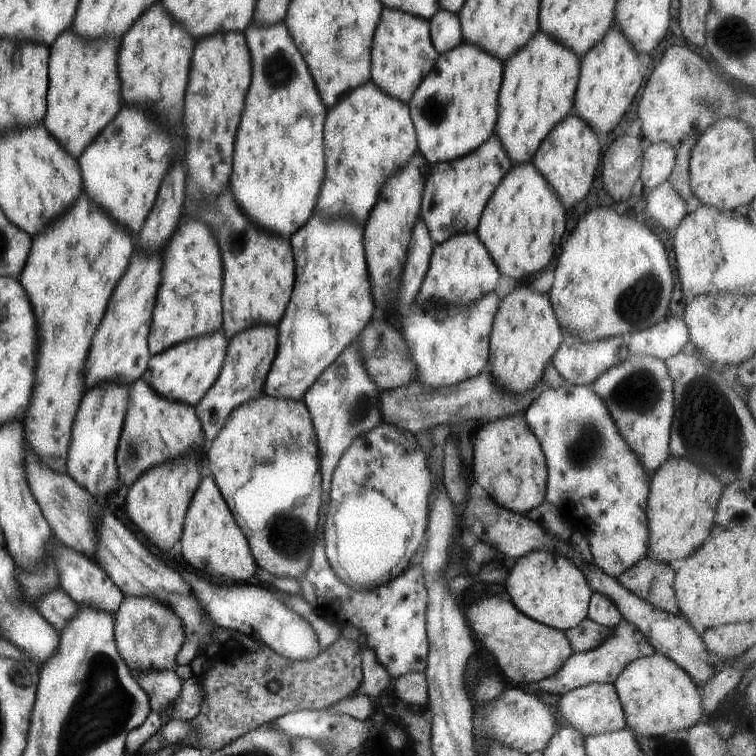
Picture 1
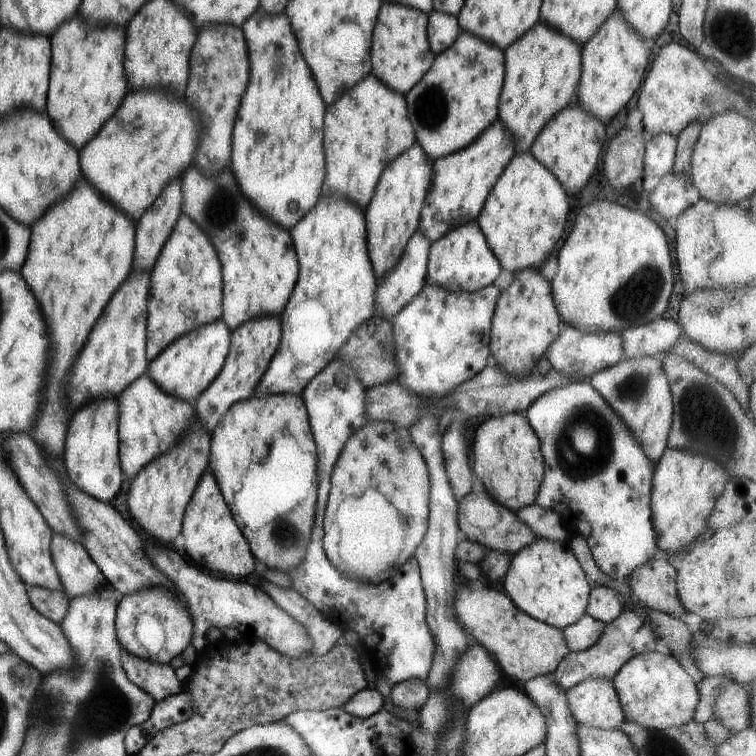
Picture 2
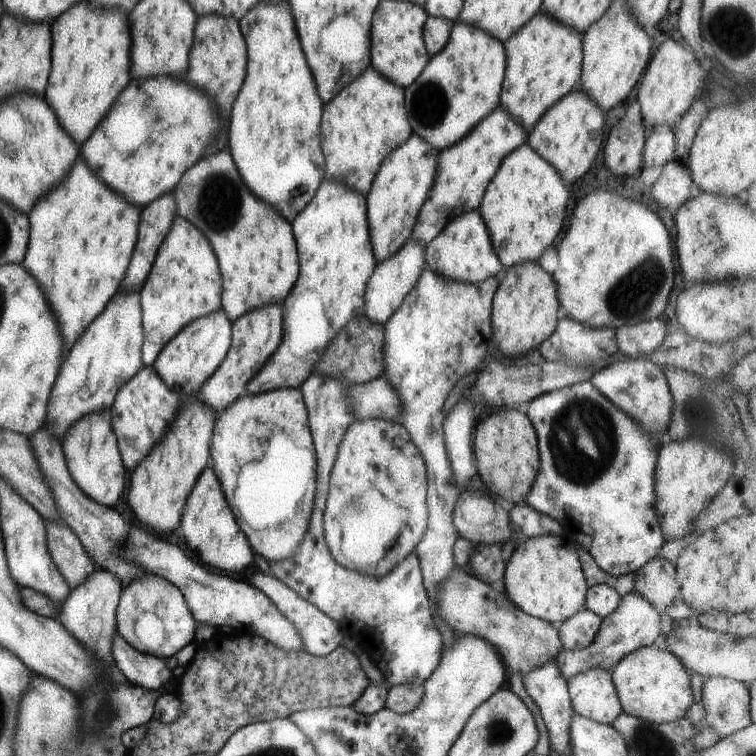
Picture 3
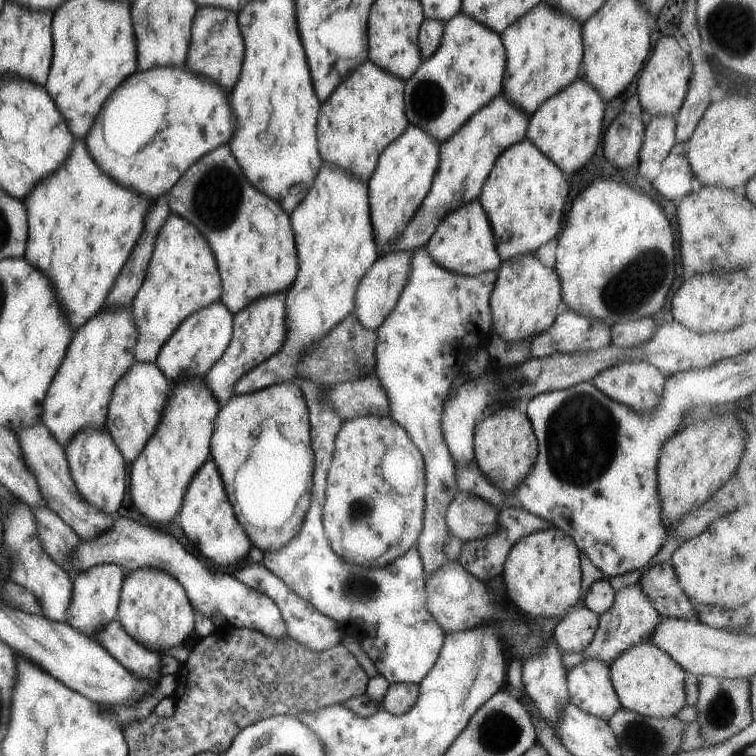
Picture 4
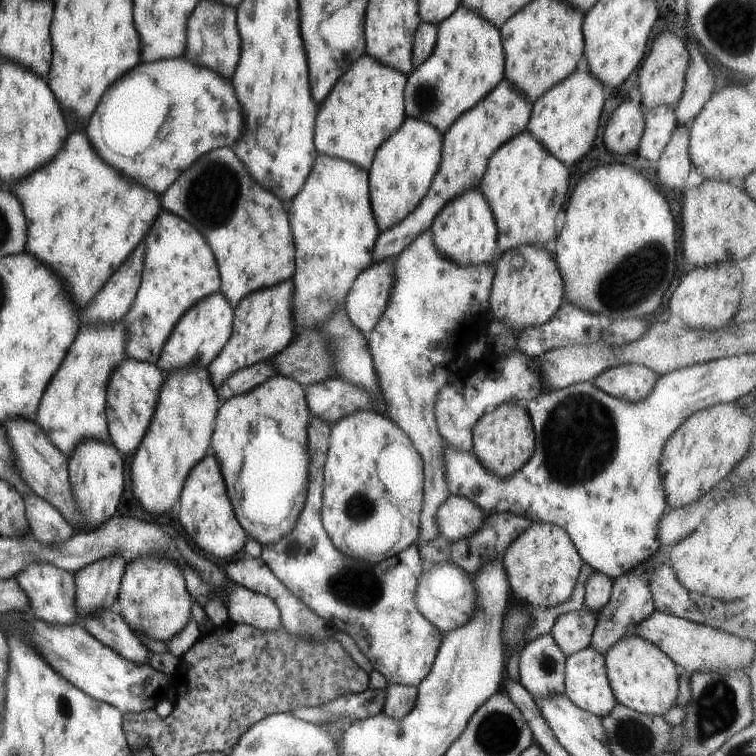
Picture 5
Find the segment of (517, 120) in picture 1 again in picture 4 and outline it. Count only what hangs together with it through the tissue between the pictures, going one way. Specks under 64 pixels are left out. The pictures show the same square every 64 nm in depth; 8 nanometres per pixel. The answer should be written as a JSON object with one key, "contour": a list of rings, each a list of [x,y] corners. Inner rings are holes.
{"contour":[[[543,1],[508,26],[500,37],[505,51],[502,94],[527,115],[577,78],[583,61],[581,23]]]}

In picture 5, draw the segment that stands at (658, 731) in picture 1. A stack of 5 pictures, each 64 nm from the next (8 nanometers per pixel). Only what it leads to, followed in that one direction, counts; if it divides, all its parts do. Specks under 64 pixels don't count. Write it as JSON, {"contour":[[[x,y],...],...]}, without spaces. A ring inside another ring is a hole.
{"contour":[[[635,635],[617,641],[603,655],[606,675],[615,700],[620,705],[646,715],[665,714],[675,705],[679,670],[654,644]]]}

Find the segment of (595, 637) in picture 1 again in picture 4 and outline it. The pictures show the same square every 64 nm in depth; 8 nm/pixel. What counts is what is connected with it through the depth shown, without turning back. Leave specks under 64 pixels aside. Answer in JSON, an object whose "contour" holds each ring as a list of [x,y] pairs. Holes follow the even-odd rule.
{"contour":[[[575,606],[565,613],[551,630],[551,638],[563,653],[582,651],[592,639],[598,615],[588,608]]]}

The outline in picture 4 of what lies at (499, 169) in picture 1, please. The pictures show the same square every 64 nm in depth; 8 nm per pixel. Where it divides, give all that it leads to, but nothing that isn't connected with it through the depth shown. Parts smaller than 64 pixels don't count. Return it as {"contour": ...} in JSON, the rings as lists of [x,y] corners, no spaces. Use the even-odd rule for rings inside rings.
{"contour":[[[501,90],[452,137],[443,141],[439,145],[437,170],[433,174],[429,192],[417,207],[417,212],[409,219],[407,226],[395,239],[391,251],[423,247],[446,214],[477,199],[498,155],[526,136],[527,116],[529,115],[521,109],[511,105]]]}

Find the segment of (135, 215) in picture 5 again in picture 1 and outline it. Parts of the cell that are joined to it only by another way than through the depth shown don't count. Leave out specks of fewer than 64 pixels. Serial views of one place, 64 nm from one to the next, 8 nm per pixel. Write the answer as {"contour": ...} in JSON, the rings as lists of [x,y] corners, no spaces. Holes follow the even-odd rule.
{"contour":[[[85,194],[77,198],[77,202],[61,216],[57,222],[51,222],[37,238],[31,240],[31,250],[27,262],[19,274],[21,286],[25,286],[25,294],[33,306],[33,316],[37,324],[37,366],[35,366],[35,380],[29,398],[29,406],[23,416],[23,438],[37,456],[38,461],[51,468],[54,472],[66,472],[66,456],[68,453],[69,437],[73,416],[77,412],[77,404],[81,400],[83,390],[83,362],[89,352],[91,336],[97,330],[101,316],[105,314],[105,306],[109,302],[109,294],[121,278],[123,268],[129,262],[133,240],[127,232],[121,230],[115,222],[105,218],[101,210],[97,210]]]}

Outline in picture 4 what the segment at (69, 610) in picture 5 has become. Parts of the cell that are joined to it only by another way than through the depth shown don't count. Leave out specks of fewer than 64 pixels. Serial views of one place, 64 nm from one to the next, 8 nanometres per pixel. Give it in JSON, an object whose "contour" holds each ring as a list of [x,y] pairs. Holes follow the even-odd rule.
{"contour":[[[21,501],[13,506],[7,506],[7,510],[3,512],[1,524],[3,524],[3,546],[9,554],[8,579],[27,588],[36,601],[39,601],[41,615],[46,619],[65,623],[66,608],[73,586],[71,576],[53,562],[43,550],[33,518],[30,506],[21,504]]]}

